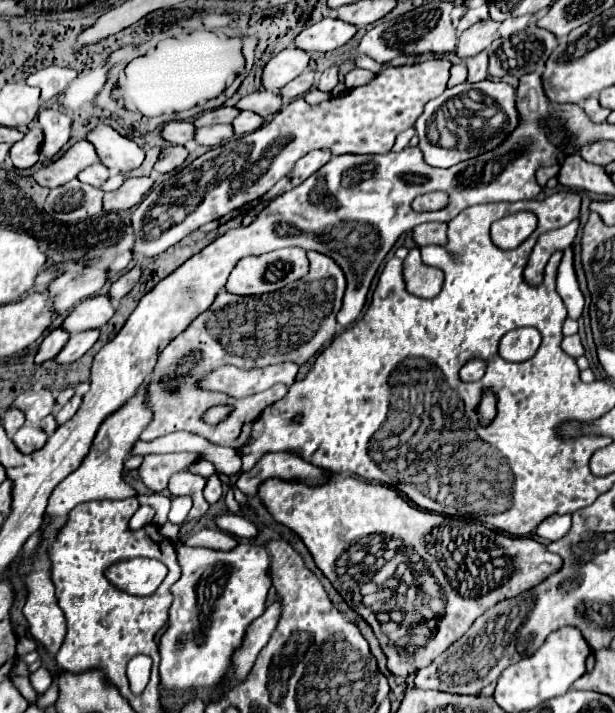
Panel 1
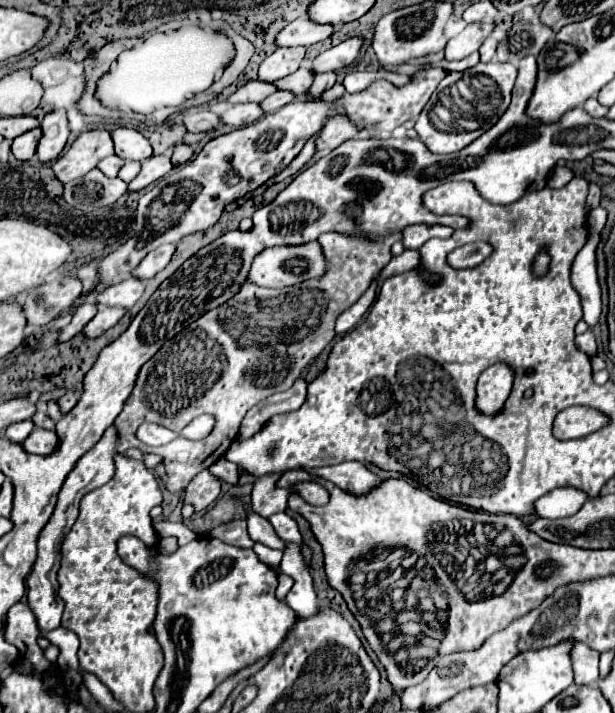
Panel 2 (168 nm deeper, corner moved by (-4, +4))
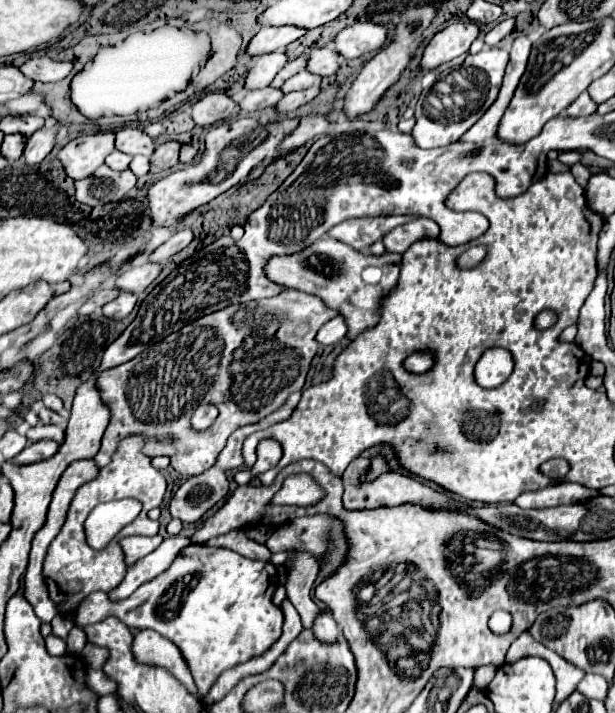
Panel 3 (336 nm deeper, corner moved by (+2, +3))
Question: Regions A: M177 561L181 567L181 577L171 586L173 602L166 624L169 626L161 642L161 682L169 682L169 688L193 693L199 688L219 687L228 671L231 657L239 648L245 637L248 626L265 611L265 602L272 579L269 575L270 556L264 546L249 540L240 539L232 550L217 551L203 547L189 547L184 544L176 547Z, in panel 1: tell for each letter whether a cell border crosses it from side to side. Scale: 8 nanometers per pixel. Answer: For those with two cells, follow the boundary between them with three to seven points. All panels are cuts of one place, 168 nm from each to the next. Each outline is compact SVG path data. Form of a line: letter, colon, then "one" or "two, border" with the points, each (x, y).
A: one

